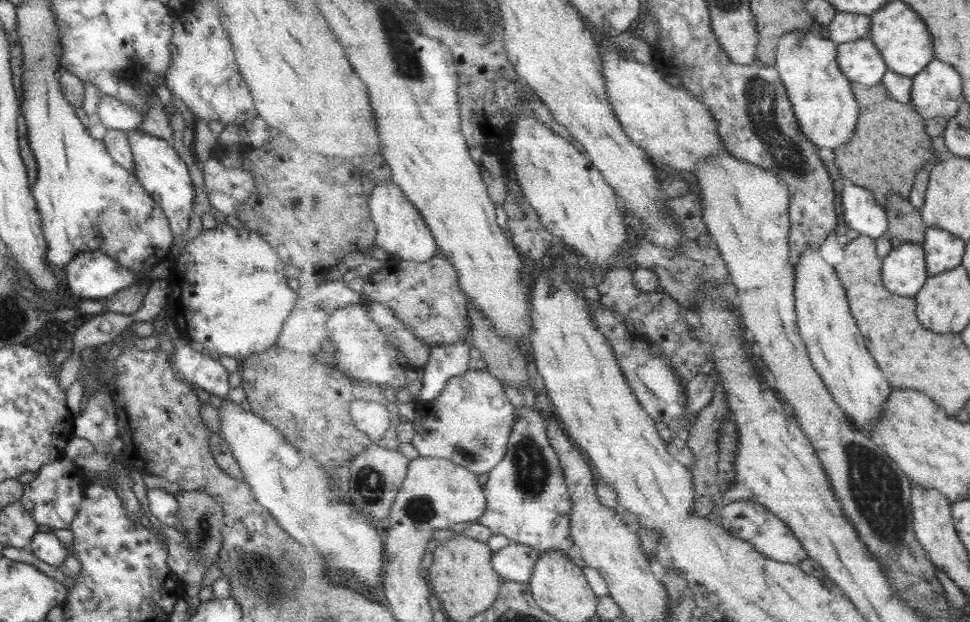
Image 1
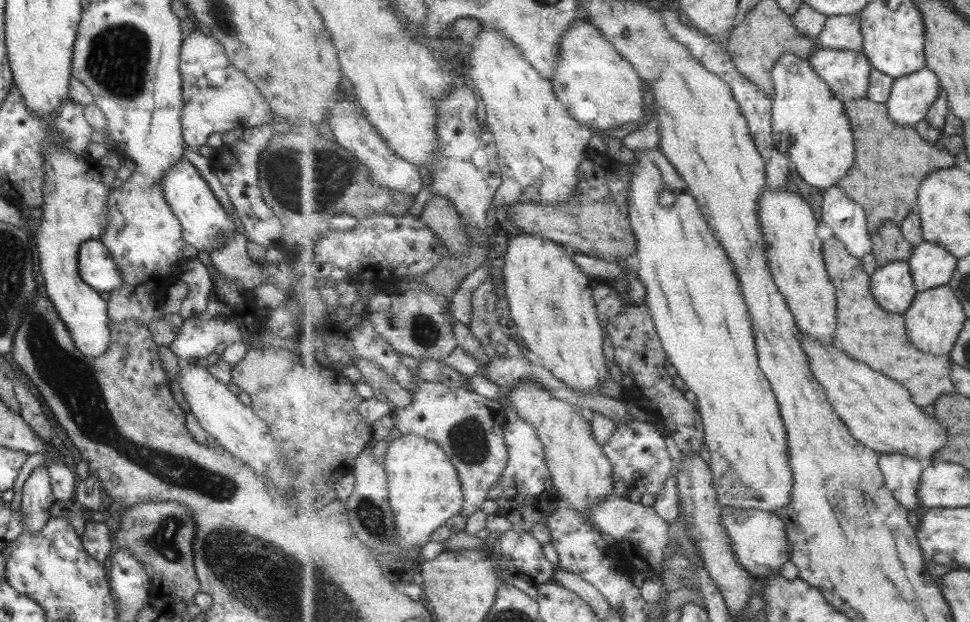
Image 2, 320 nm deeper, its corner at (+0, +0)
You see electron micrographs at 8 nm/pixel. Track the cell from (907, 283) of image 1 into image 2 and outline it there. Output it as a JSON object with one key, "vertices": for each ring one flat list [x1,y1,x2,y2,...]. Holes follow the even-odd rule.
{"vertices":[[891,261,879,266,871,275,871,291,885,311,907,313,918,293,908,261]]}

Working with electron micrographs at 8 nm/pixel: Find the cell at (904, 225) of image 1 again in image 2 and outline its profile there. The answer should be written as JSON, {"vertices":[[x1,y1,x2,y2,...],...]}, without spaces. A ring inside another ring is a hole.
{"vertices":[[886,220,878,232,872,233,872,239,874,244,872,253,877,255,881,267,891,261,908,261,914,251,902,230,890,220]]}

